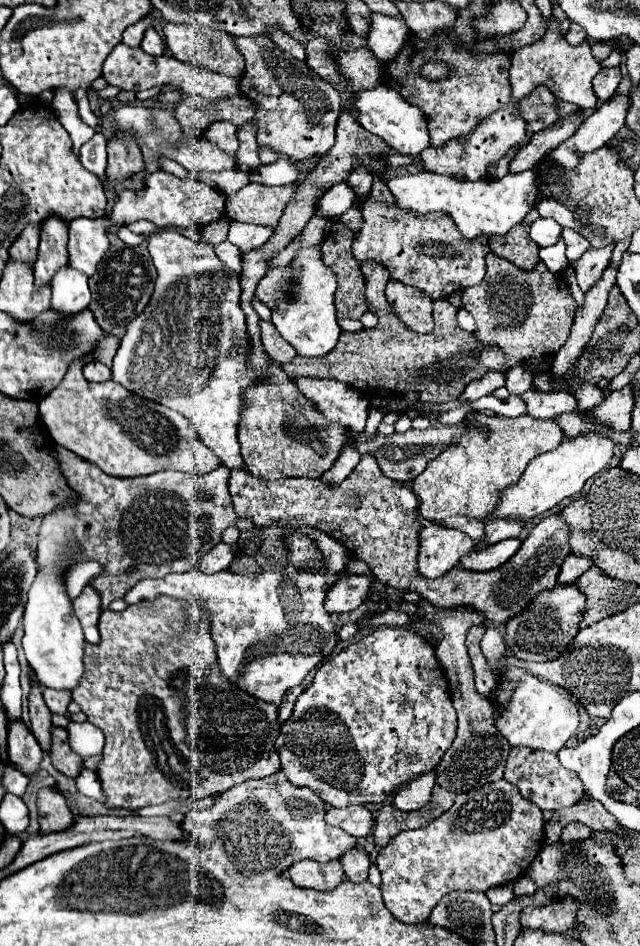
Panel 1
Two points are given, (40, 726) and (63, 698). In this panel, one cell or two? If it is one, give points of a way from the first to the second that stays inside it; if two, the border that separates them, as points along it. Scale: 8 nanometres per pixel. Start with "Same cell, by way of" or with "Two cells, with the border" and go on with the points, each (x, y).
Two cells, with the border (44, 687), (43, 699), (45, 700), (47, 707), (49, 707), (52, 713)

